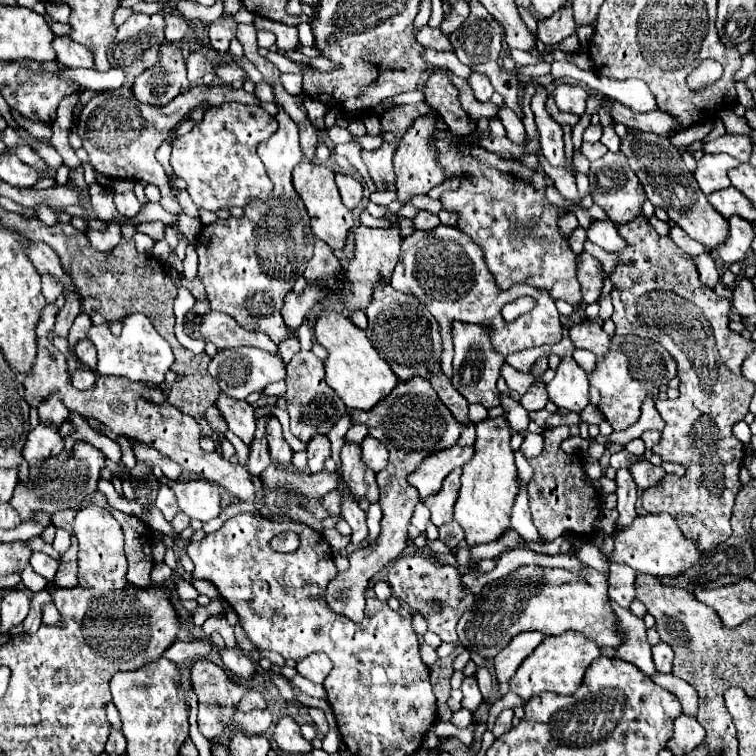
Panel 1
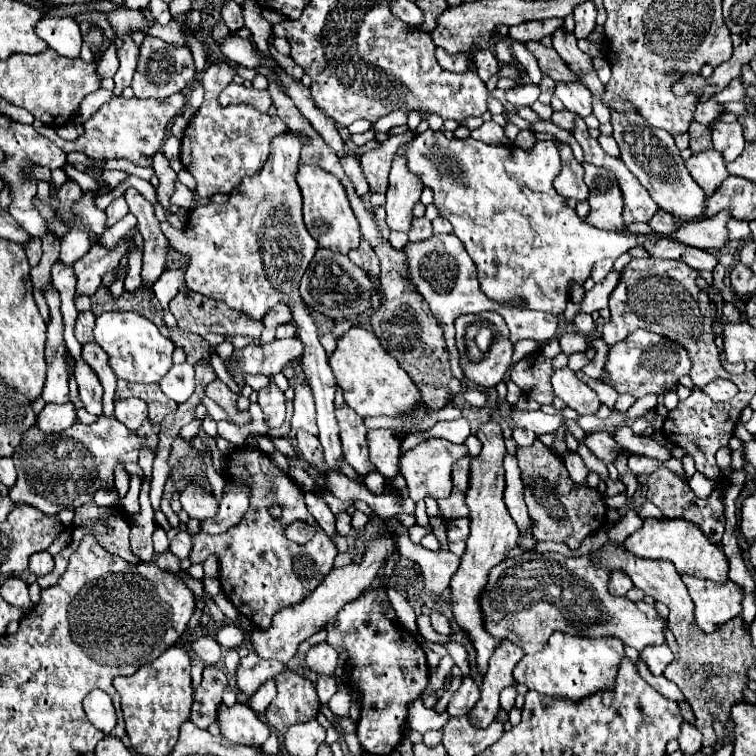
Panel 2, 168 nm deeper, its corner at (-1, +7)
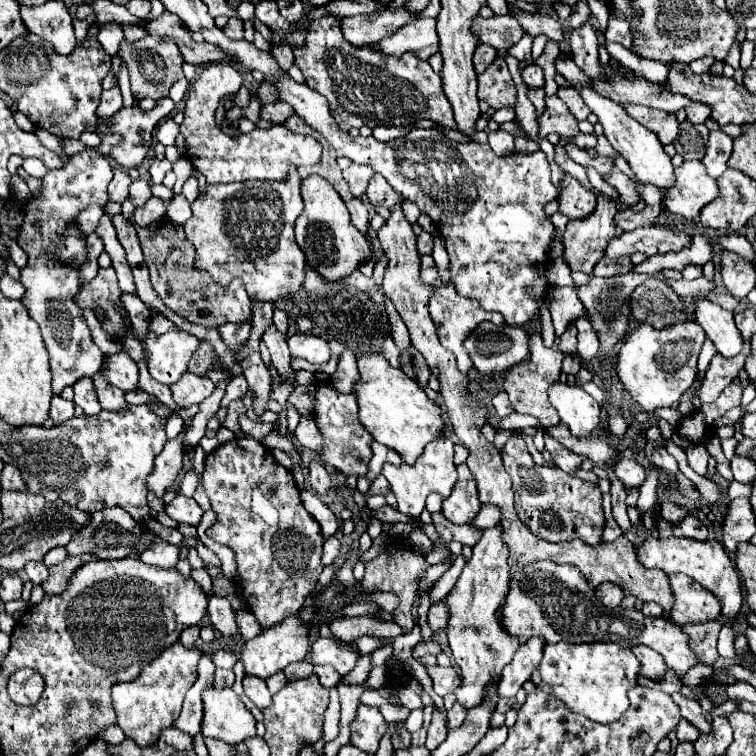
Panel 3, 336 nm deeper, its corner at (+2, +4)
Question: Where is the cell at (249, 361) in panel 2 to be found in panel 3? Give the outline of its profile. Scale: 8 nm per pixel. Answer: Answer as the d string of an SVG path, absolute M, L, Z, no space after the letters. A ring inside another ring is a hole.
M296 333L292 337L288 337L288 347L292 357L304 357L310 363L326 363L330 361L330 347L328 341L316 335L306 335L306 333Z

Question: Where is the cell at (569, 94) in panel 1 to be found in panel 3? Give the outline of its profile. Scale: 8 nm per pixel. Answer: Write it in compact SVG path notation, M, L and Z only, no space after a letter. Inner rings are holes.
M562 87L562 89L558 89L558 97L568 105L568 109L572 111L572 115L578 121L582 121L582 119L586 119L590 115L590 109L586 107L586 103L582 101L580 93L574 87Z

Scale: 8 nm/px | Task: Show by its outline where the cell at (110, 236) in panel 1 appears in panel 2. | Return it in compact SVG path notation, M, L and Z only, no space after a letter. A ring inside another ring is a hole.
M119 196L117 200L113 200L107 208L105 208L105 214L107 214L107 228L117 224L125 214L127 214L127 202L123 200L123 196Z

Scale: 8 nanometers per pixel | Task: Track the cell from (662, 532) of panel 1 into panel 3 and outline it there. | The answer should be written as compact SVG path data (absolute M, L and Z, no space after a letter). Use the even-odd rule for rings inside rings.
M648 537L644 545L638 549L638 561L646 569L660 569L664 573L684 573L692 577L720 599L722 621L724 623L736 621L738 611L742 607L742 587L734 563L730 561L730 557L726 555L724 547L718 541L694 541L686 537L670 537L670 539Z

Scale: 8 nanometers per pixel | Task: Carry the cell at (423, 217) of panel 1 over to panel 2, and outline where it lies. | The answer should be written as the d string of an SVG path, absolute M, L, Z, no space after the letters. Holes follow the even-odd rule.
M425 216L413 220L413 226L411 226L411 230L409 230L409 240L411 240L411 242L425 240L425 238L429 238L431 234L433 234L433 226L431 226L431 222L429 222Z

